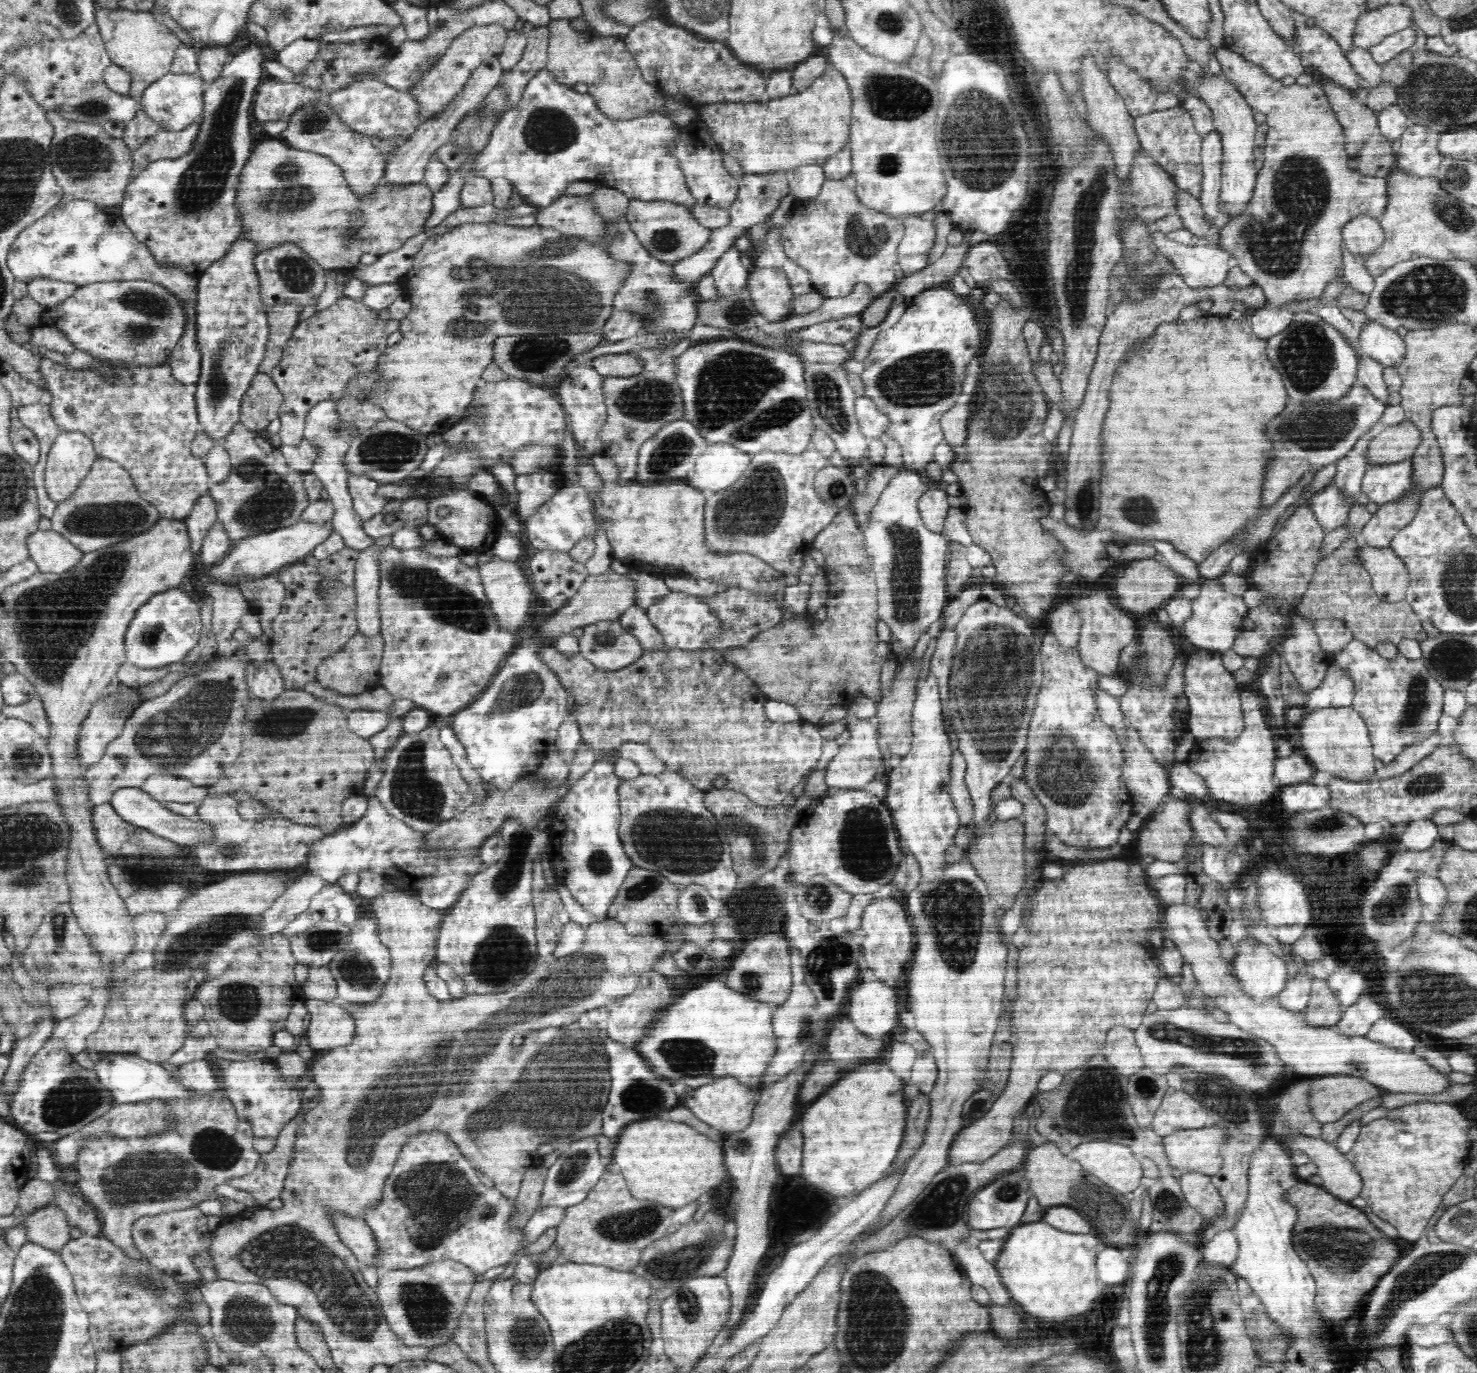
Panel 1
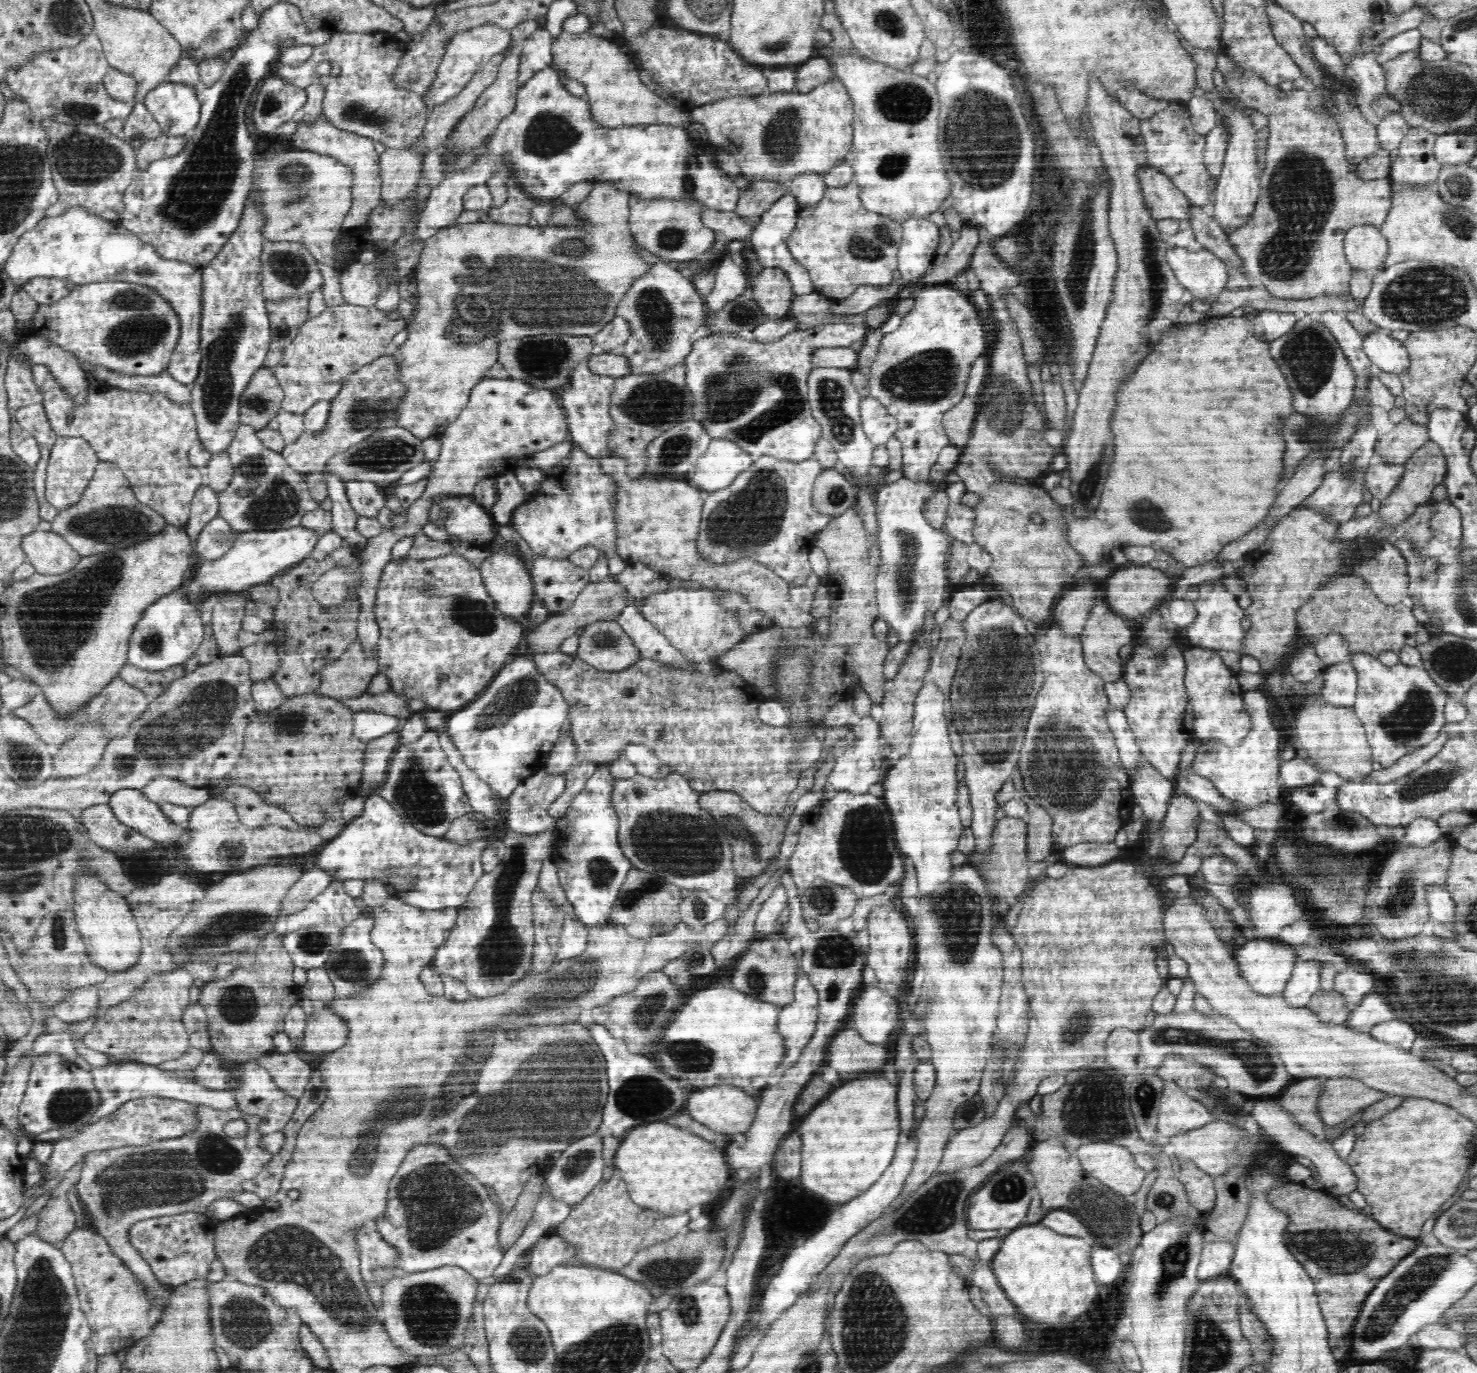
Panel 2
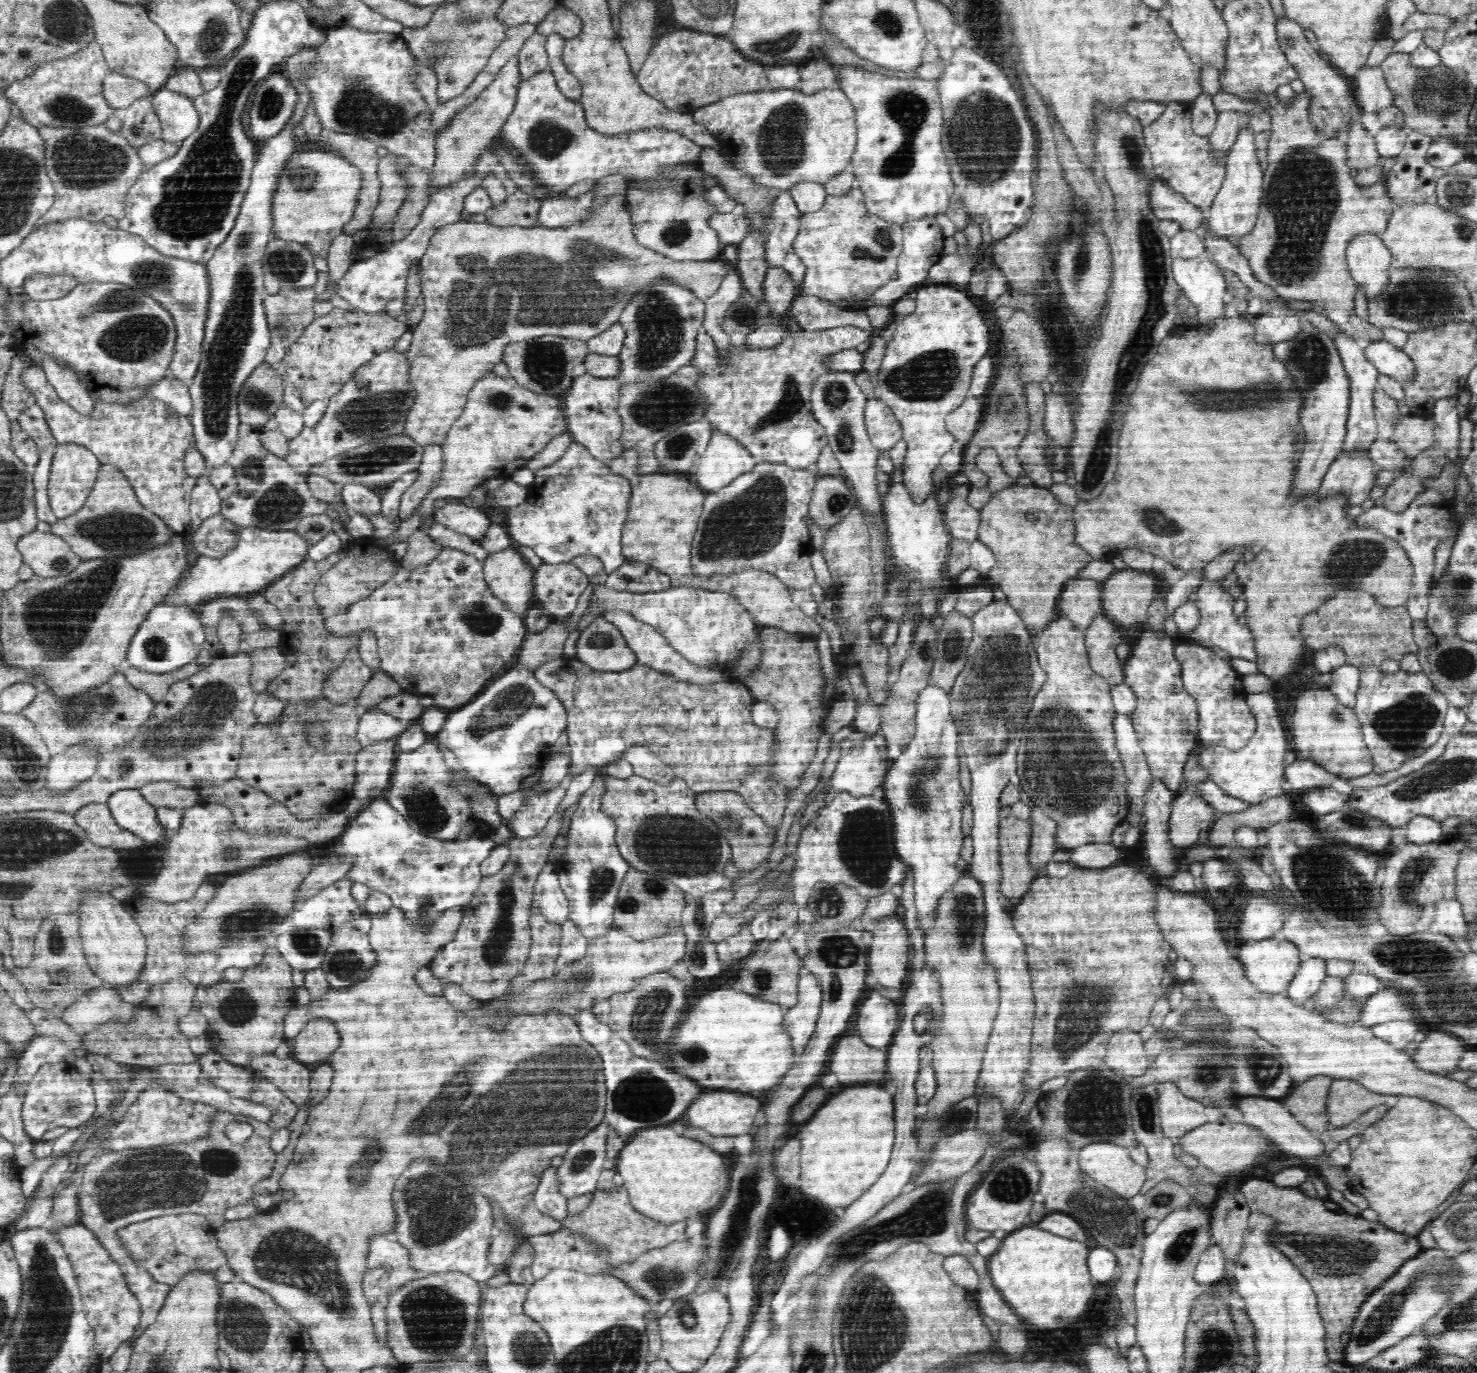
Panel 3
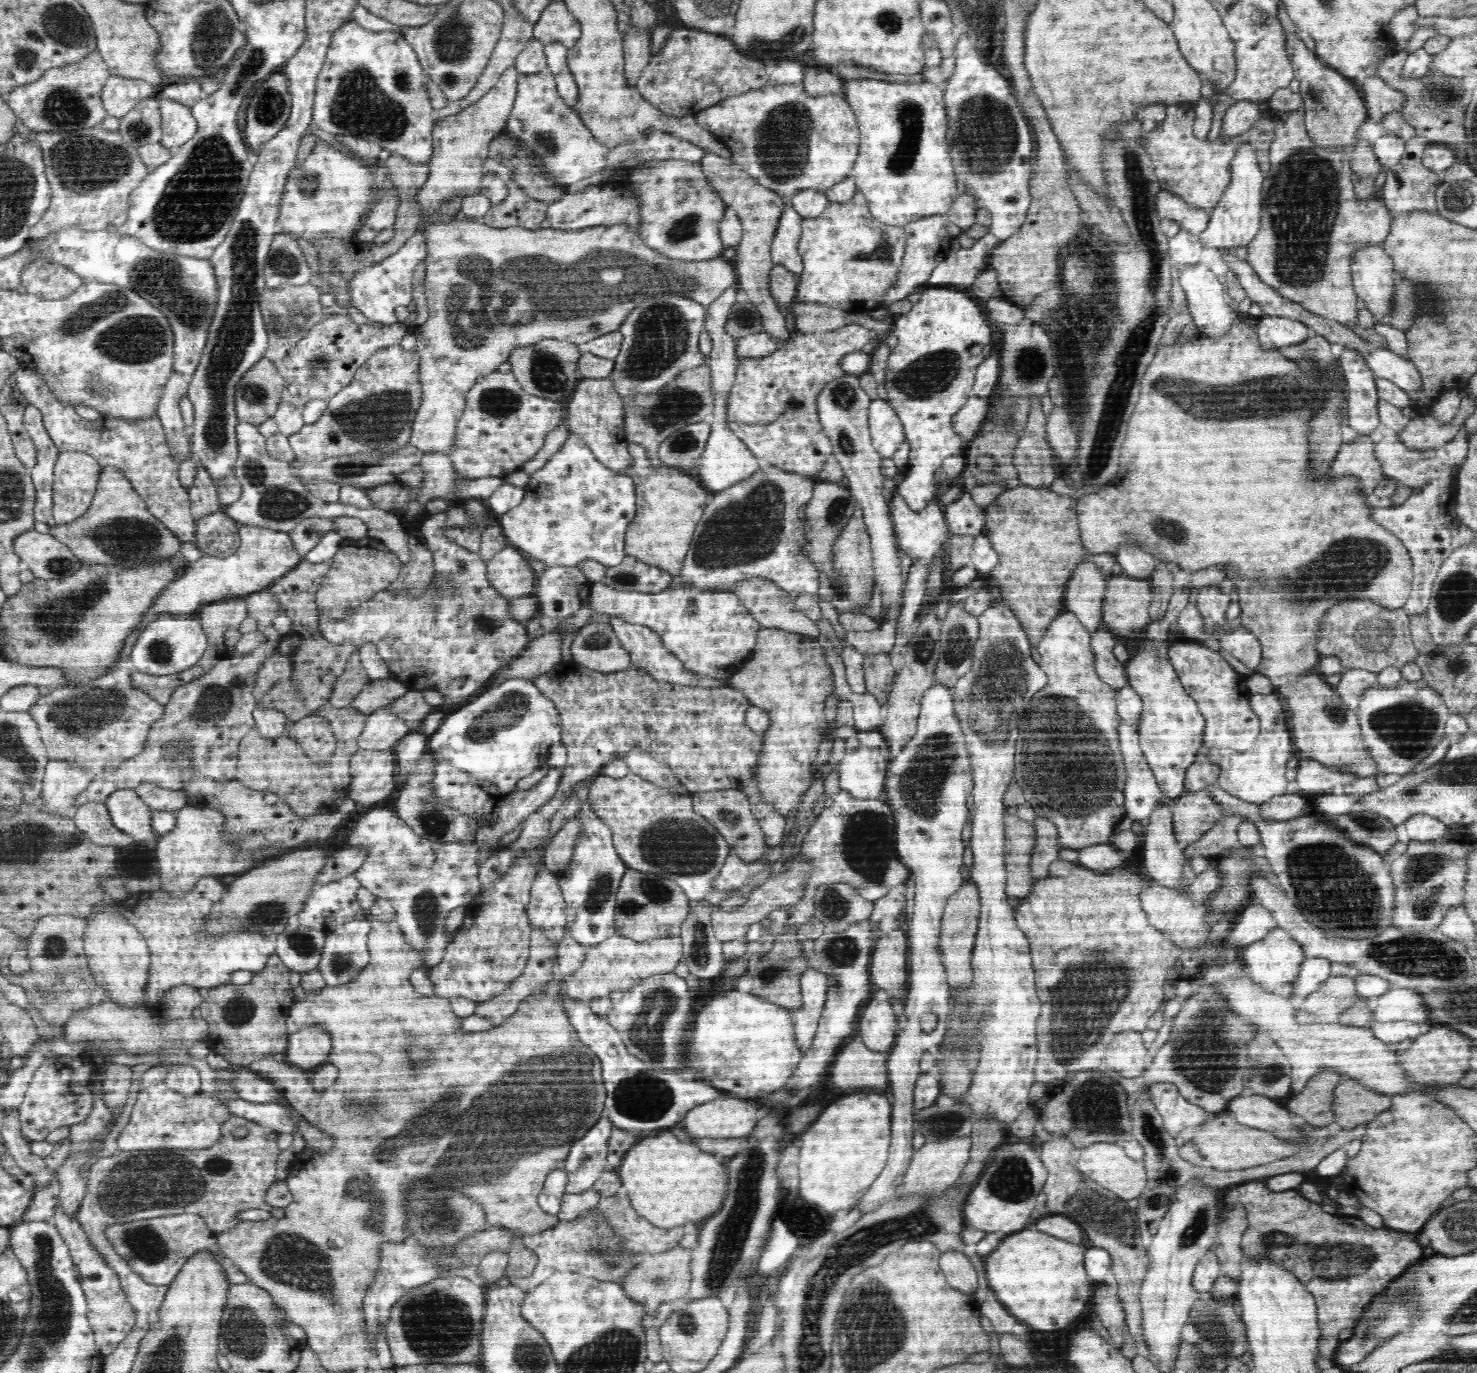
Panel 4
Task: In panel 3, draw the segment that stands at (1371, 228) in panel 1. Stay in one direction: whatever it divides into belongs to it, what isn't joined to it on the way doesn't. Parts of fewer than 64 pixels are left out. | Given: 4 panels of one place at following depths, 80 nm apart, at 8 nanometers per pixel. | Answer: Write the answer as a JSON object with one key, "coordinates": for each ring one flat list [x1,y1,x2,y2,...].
{"coordinates":[[1356,234,1348,242,1347,266,1351,272,1352,280,1361,286,1368,301,1380,297,1390,275,1392,256,1378,234]]}

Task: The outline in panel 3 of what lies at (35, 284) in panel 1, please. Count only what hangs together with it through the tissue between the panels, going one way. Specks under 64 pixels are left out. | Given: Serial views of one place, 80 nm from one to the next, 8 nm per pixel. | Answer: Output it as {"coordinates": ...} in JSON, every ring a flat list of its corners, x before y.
{"coordinates":[[36,273,24,279,20,290,25,291,31,300,42,302,66,297,78,285,76,277,70,274]]}

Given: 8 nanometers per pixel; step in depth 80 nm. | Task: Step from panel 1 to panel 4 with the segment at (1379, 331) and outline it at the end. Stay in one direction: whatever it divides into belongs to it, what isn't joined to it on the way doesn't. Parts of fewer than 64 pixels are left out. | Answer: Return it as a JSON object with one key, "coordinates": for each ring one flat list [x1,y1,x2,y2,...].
{"coordinates":[[1376,347,1365,359,1373,374,1394,382,1407,393,1421,386,1421,376,1415,364,1390,347]]}

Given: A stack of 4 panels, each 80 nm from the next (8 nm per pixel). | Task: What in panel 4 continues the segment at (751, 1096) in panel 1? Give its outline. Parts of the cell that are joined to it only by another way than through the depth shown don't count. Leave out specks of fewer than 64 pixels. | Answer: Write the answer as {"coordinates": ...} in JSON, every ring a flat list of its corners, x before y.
{"coordinates":[[720,1098,708,1104,694,1106,685,1117,684,1126,686,1126,686,1132,696,1138,747,1138,758,1122,756,1113,759,1108,760,1104,754,1104,750,1100]]}

